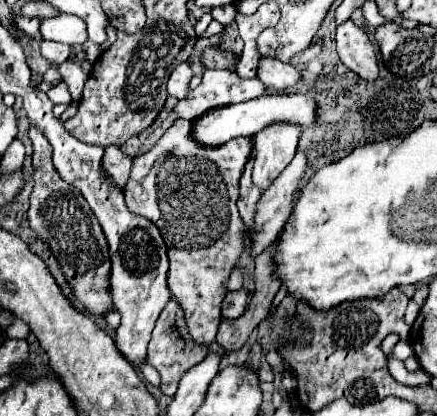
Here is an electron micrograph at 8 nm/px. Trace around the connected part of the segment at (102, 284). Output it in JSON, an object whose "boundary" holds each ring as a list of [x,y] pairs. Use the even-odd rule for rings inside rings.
{"boundary":[[[30,126],[30,140],[34,144],[34,188],[30,194],[28,224],[36,232],[36,236],[50,246],[76,300],[84,304],[92,314],[104,314],[112,306],[112,298],[108,292],[110,258],[102,228],[96,216],[90,212],[84,196],[80,196],[80,192],[76,192],[70,184],[66,184],[52,166],[52,146],[44,138],[44,134],[38,128]]]}

